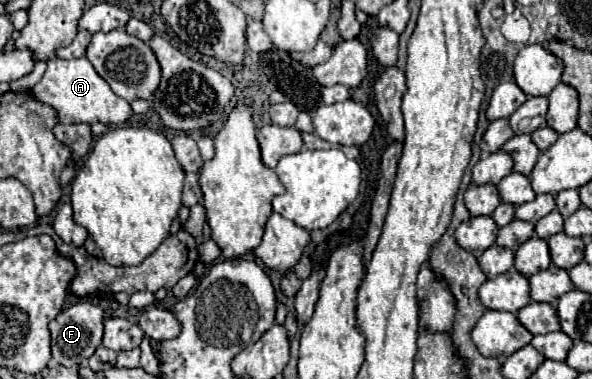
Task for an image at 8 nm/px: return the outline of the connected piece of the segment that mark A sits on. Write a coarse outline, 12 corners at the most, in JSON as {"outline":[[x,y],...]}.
{"outline":[[85,56],[51,58],[31,94],[61,124],[133,114]]}

